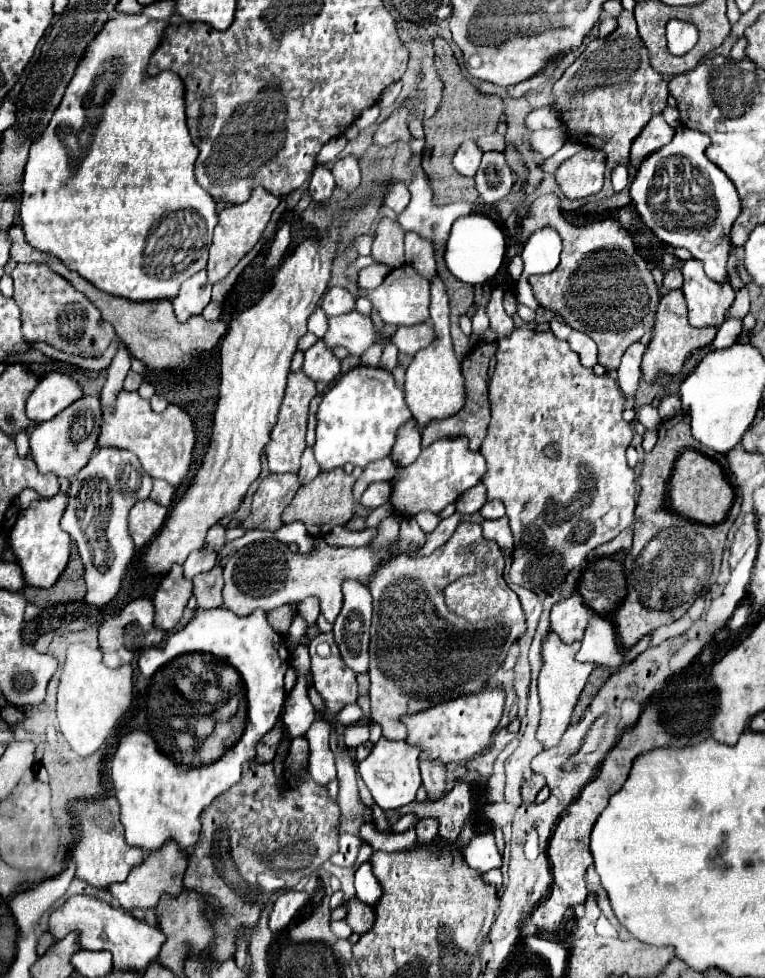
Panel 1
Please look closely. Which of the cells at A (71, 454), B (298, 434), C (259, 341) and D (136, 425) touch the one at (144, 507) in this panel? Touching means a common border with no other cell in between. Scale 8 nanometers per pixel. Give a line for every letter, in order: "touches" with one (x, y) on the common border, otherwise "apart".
A: apart
B: apart
C: touches (157, 533)
D: apart

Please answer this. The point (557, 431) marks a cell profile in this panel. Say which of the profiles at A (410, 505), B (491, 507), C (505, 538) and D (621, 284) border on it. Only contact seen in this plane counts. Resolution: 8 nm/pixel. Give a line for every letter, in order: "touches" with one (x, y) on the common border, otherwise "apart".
A: touches (485, 463)
B: touches (500, 501)
C: touches (511, 532)
D: touches (571, 349)

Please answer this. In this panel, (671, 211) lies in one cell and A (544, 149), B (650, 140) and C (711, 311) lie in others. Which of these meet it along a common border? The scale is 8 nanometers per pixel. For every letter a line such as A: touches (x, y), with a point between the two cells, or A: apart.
A: apart
B: touches (658, 150)
C: touches (706, 274)

